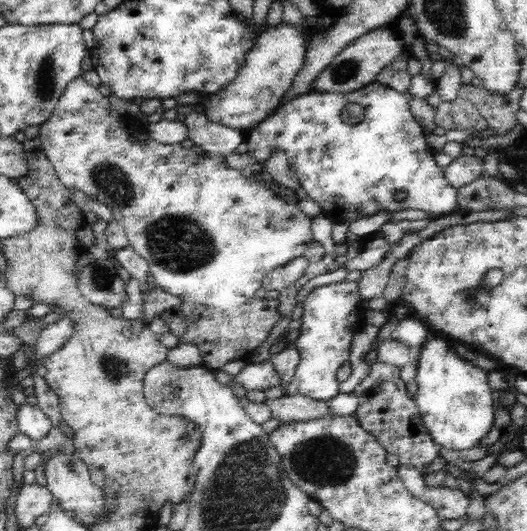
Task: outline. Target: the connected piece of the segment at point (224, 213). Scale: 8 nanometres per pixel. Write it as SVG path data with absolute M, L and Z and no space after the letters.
M80 76L72 79L72 82L65 86L64 92L60 95L60 100L56 104L56 108L52 110L48 120L43 122L39 127L39 138L42 142L42 149L48 161L52 163L56 170L56 177L60 180L65 188L70 191L84 192L86 196L92 197L94 200L107 205L110 211L114 212L114 218L119 225L124 227L128 235L129 245L142 257L148 261L149 270L156 281L156 285L170 294L181 296L186 302L192 301L197 305L210 307L214 309L230 310L238 306L242 306L254 297L256 291L263 287L263 281L268 272L284 266L293 258L302 256L308 245L314 242L313 232L311 231L312 218L304 215L298 207L298 204L288 204L286 200L282 200L266 186L258 182L254 182L252 178L242 175L239 170L227 167L224 162L216 162L214 158L205 154L198 154L188 147L183 148L182 144L163 144L158 143L152 138L148 138L146 142L140 142L140 138L136 138L130 130L122 130L122 118L118 118L118 113L114 112L112 104L108 97L105 97L98 91L98 87L94 87L84 81Z

